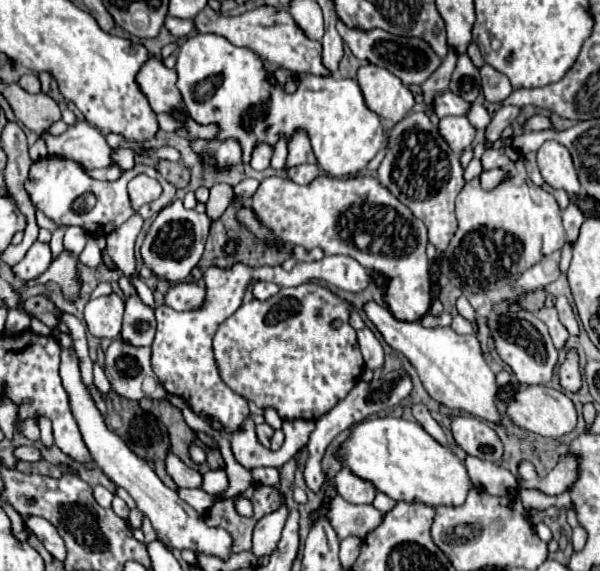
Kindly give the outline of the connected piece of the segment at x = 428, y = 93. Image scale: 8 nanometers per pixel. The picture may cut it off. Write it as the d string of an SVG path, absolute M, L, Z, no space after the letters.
M449 46L449 52L447 56L443 58L443 64L423 82L423 96L425 96L425 102L429 104L433 100L435 94L439 92L445 92L447 86L449 86L449 80L451 80L451 74L455 70L455 64L457 64L457 52L453 46Z

